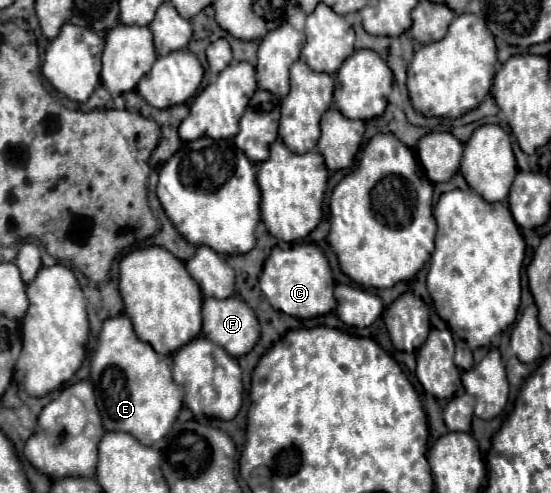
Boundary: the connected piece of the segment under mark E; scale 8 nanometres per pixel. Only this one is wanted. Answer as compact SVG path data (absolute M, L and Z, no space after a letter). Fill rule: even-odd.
M127 315L103 321L99 345L91 359L91 381L105 429L131 433L145 445L161 441L171 431L183 405L183 391L173 383L169 365L151 345L137 339Z

